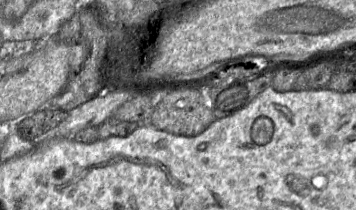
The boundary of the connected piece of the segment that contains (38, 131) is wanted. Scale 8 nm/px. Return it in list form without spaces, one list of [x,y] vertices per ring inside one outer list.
[[[46,109],[22,115],[25,119],[17,126],[16,134],[24,139],[37,140],[63,122],[67,113],[62,109]]]

